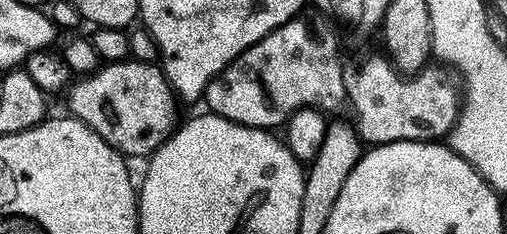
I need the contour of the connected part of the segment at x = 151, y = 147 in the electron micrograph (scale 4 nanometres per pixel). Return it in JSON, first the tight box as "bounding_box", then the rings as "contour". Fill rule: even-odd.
{"bounding_box":[66,60,178,159],"contour":[[[125,60],[101,65],[92,73],[77,77],[66,91],[67,98],[68,106],[72,109],[69,110],[71,117],[77,118],[79,122],[85,122],[95,134],[106,140],[106,144],[110,144],[119,154],[129,159],[147,159],[178,126],[178,121],[176,122],[178,99],[172,93],[172,86],[163,69],[150,62]]]}

